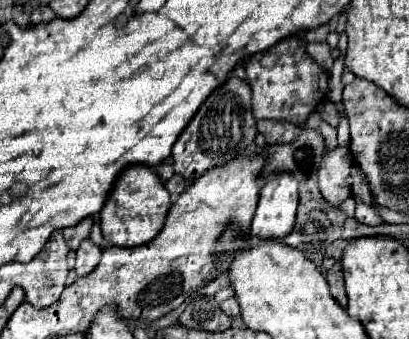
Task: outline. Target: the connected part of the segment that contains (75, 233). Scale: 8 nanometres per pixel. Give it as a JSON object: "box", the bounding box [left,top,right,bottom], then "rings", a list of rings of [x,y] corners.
{"box":[63,218,93,250],"rings":[[[85,218],[85,220],[81,220],[77,226],[65,228],[65,230],[63,230],[63,236],[65,236],[65,240],[67,240],[67,246],[69,246],[71,250],[77,250],[79,244],[81,244],[81,240],[89,238],[91,226],[93,226],[93,220],[91,220],[91,218]]]}

